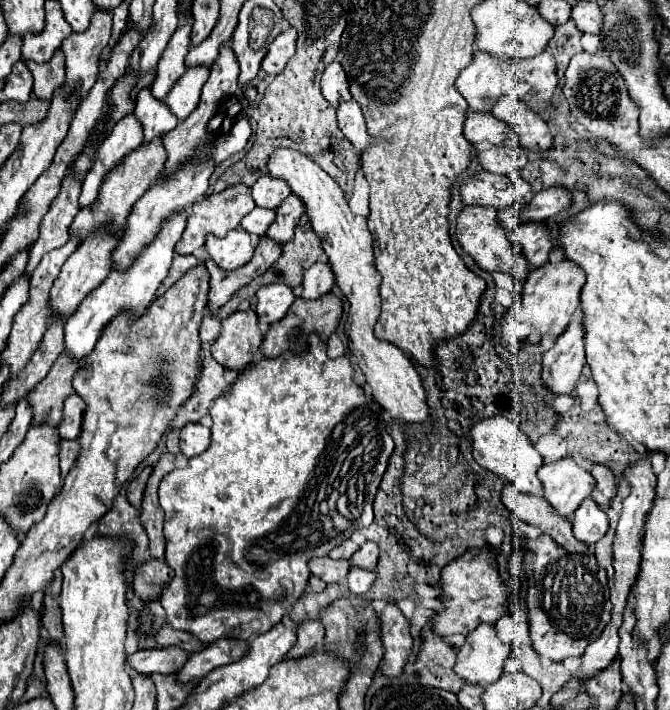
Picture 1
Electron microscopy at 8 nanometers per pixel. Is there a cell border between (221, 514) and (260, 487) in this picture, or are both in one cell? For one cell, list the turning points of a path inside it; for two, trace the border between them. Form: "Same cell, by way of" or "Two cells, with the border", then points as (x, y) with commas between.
Same cell, by way of (245, 513), (266, 492)

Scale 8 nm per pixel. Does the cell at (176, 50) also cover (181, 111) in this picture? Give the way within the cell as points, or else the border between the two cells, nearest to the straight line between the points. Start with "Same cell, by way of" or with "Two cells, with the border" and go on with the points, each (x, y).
Two cells, with the border (163, 100), (165, 95), (171, 90), (171, 87), (176, 83), (176, 80), (179, 80), (179, 77), (185, 73), (186, 67)

